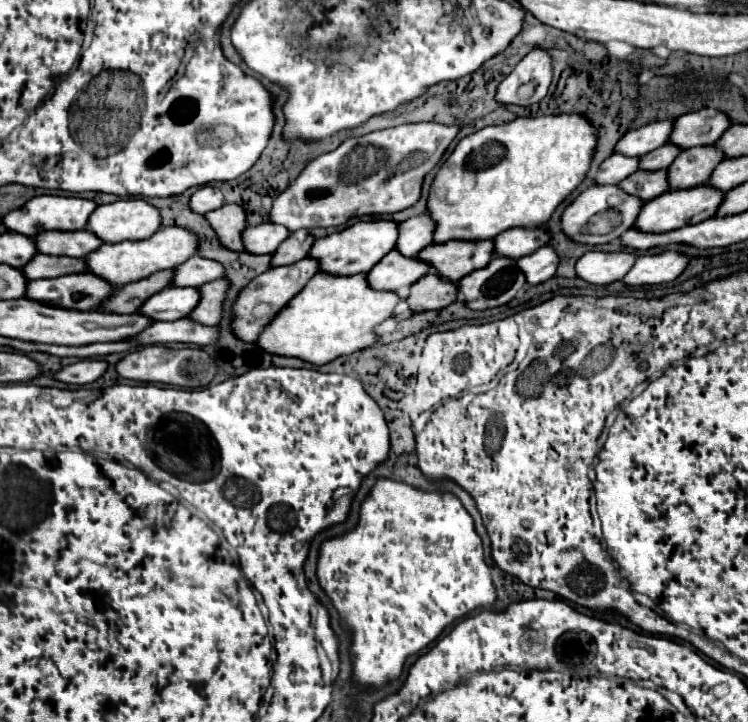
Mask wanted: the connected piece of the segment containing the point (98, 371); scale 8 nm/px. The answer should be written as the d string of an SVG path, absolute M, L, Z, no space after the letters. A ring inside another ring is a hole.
M80 360L70 366L64 366L60 372L54 374L54 380L66 382L66 384L90 384L96 378L100 378L106 370L106 362L100 360Z

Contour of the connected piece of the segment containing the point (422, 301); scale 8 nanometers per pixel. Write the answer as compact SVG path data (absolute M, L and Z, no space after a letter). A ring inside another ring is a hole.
M428 274L410 286L410 294L406 298L410 310L428 312L428 310L442 310L456 300L456 284L448 284L446 280L436 280L436 276Z

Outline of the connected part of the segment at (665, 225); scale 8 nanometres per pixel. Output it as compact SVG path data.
M700 186L700 188L688 188L684 192L664 192L652 200L648 200L642 208L640 214L636 216L634 228L640 232L650 232L650 234L662 234L670 232L676 228L682 228L684 224L698 224L700 220L712 218L724 198L724 192L716 192L714 188Z

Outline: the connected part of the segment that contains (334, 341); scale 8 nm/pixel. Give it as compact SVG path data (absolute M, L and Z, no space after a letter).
M318 272L314 278L308 280L308 284L292 300L288 300L288 304L274 316L274 320L264 326L262 334L256 340L256 346L274 356L300 358L314 366L324 366L324 364L336 360L338 356L348 356L348 354L354 354L358 350L372 346L378 340L378 336L374 334L374 326L378 326L386 318L390 318L398 302L400 302L400 298L396 292L394 294L376 292L376 290L368 288L364 274L328 276L328 274Z

